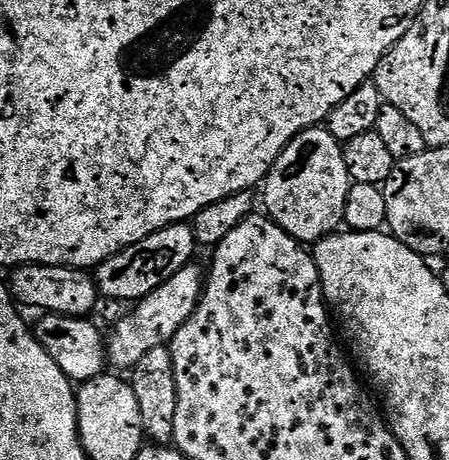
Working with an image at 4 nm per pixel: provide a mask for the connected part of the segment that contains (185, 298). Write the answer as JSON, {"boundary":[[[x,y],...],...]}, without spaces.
{"boundary":[[[190,265],[179,269],[175,277],[163,281],[159,289],[152,291],[136,304],[134,311],[129,311],[113,327],[113,332],[107,335],[107,359],[117,367],[131,369],[142,360],[145,353],[151,349],[172,344],[175,333],[195,313],[197,303],[201,299],[203,286],[203,271],[197,265]]]}

